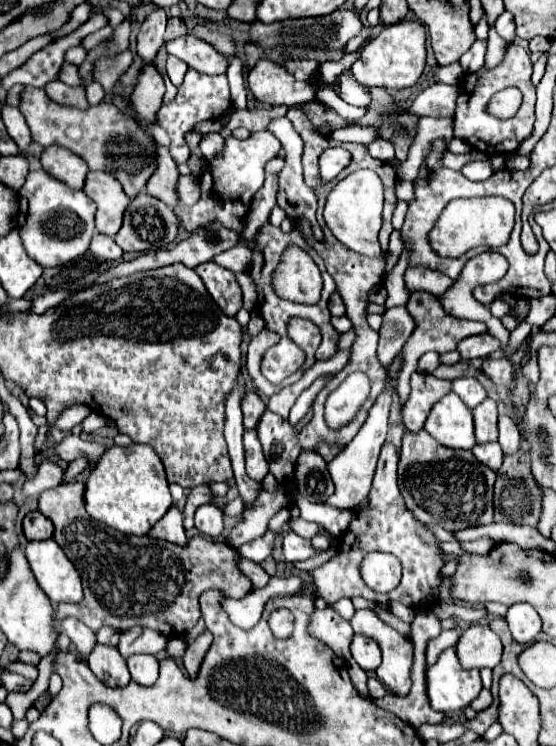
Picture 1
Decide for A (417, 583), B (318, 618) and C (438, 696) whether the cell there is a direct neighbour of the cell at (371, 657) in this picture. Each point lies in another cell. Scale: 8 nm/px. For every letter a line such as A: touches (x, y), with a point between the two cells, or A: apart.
A: apart
B: touches (349, 646)
C: apart

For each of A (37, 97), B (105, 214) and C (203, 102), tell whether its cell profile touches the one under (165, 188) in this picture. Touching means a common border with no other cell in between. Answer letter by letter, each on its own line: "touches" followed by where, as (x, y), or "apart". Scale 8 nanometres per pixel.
A: touches (154, 152)
B: apart
C: touches (171, 157)

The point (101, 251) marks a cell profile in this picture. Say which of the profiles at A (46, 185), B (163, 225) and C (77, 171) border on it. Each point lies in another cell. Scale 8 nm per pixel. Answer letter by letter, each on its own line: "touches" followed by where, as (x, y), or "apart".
A: touches (90, 242)
B: touches (118, 244)
C: apart

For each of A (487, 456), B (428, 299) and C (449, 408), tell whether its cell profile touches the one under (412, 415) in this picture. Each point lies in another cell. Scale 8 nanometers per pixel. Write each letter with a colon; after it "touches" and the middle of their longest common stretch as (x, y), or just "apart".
A: apart
B: touches (409, 387)
C: touches (432, 406)

